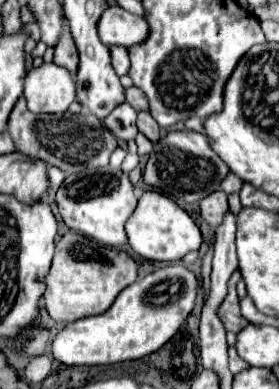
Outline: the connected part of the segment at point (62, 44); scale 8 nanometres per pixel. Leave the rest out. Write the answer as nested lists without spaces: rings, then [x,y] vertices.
[[[64,19],[62,23],[64,23],[64,27],[62,27],[60,39],[58,39],[56,47],[54,47],[54,63],[66,67],[74,75],[76,73],[76,65],[78,65],[78,53],[76,53],[76,45],[72,41],[72,35],[70,35],[68,21]]]

